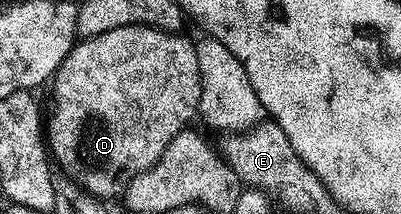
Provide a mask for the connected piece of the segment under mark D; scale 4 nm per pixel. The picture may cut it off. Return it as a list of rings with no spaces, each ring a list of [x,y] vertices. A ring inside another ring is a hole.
[[[129,24],[120,26],[116,30],[108,30],[99,36],[88,36],[79,39],[74,47],[64,58],[64,62],[59,66],[58,71],[52,77],[54,84],[54,113],[48,116],[48,148],[53,159],[79,184],[79,189],[85,190],[95,198],[102,196],[121,197],[125,193],[128,182],[144,170],[148,170],[164,154],[168,142],[176,138],[187,127],[190,119],[198,116],[198,103],[200,102],[200,90],[202,89],[202,79],[200,78],[200,66],[196,58],[194,49],[195,41],[185,40],[178,32],[165,32],[159,28],[148,28],[144,24]]]

